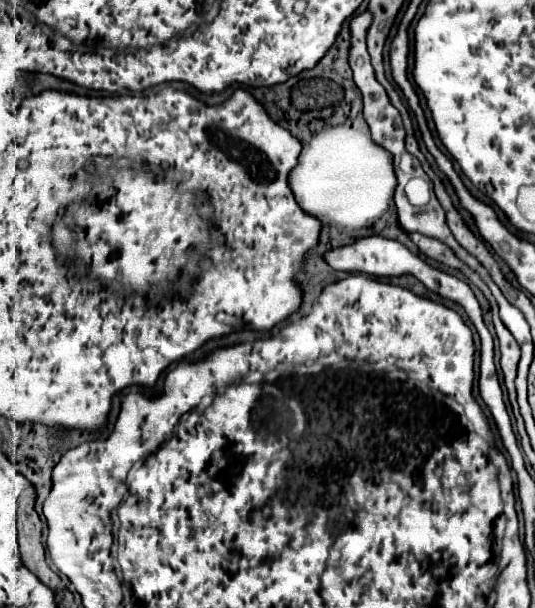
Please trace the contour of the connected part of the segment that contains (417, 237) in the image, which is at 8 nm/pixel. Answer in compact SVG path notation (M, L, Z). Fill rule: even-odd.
M411 233L409 237L411 237L411 241L419 247L419 251L421 251L425 257L435 259L435 261L439 261L439 263L447 265L447 267L459 269L459 271L461 271L461 273L463 273L471 283L475 283L475 285L485 293L487 301L491 303L493 295L491 295L489 287L479 279L479 275L477 275L475 271L471 271L465 263L461 263L461 261L455 257L455 253L453 253L449 247L445 247L445 243L441 243L441 241L437 241L437 239L433 239L433 237L425 237L425 235L421 235L421 233Z

